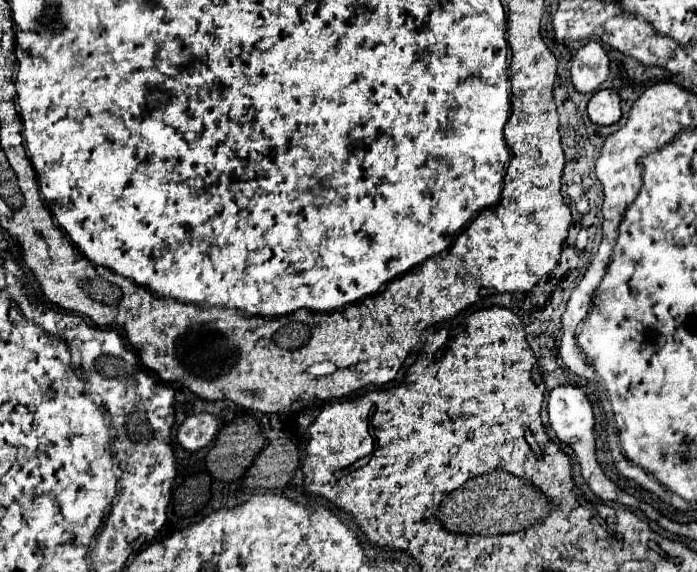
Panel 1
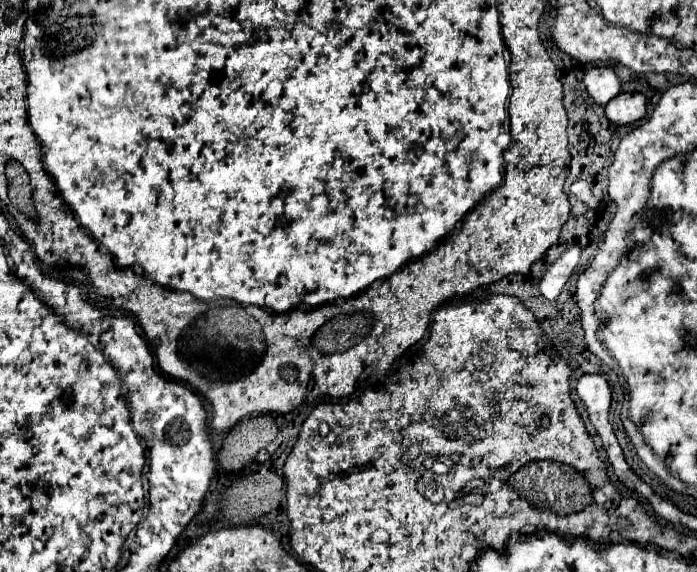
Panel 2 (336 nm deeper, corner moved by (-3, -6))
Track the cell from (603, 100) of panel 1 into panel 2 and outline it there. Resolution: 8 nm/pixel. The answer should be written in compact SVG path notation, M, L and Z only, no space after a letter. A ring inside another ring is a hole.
M620 92L604 106L604 112L612 124L632 124L646 114L646 98L638 92Z

